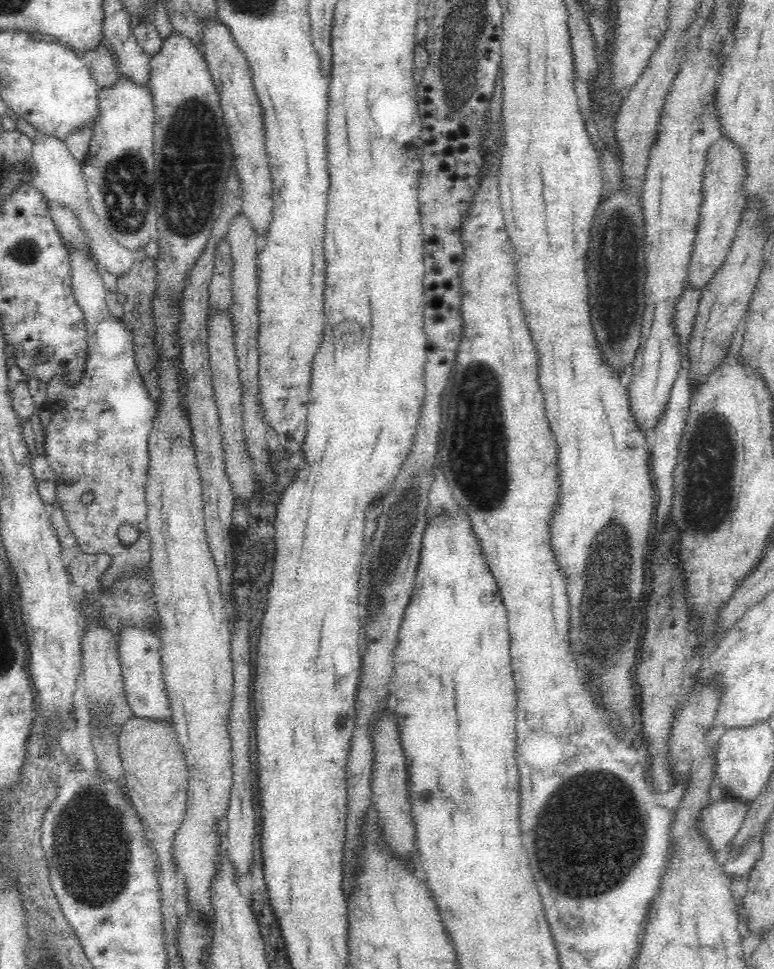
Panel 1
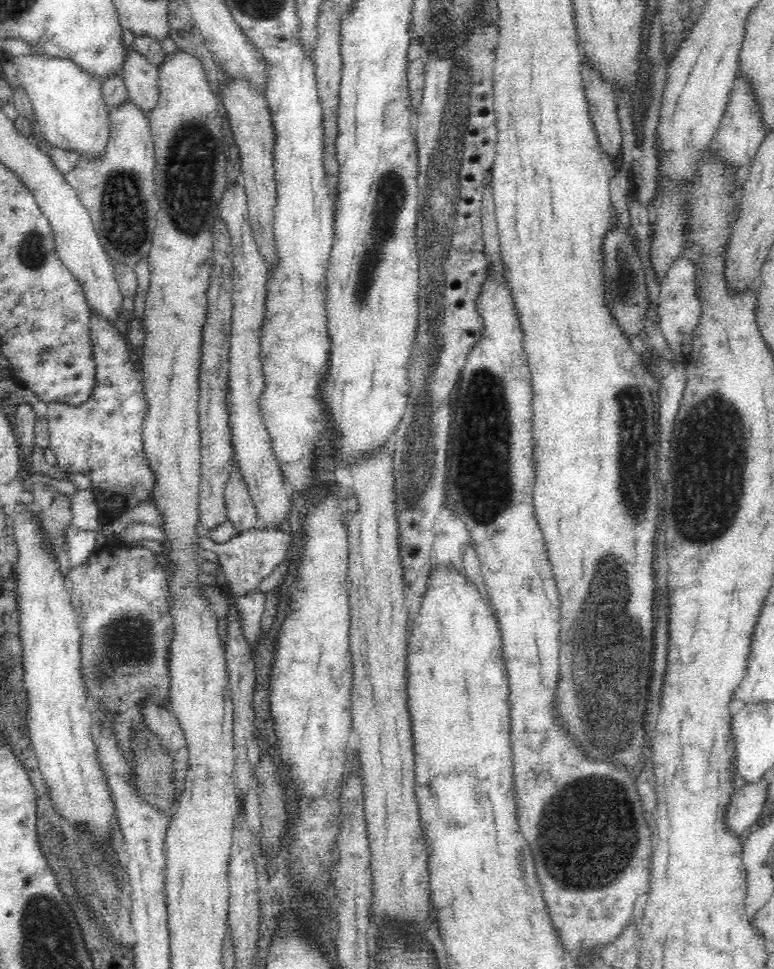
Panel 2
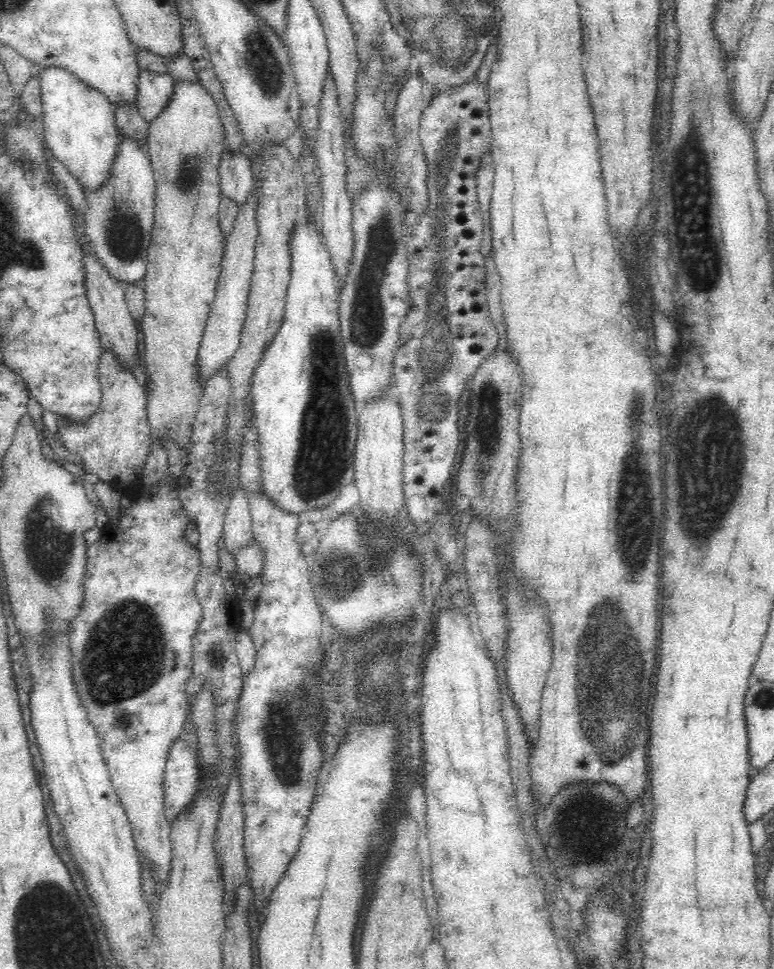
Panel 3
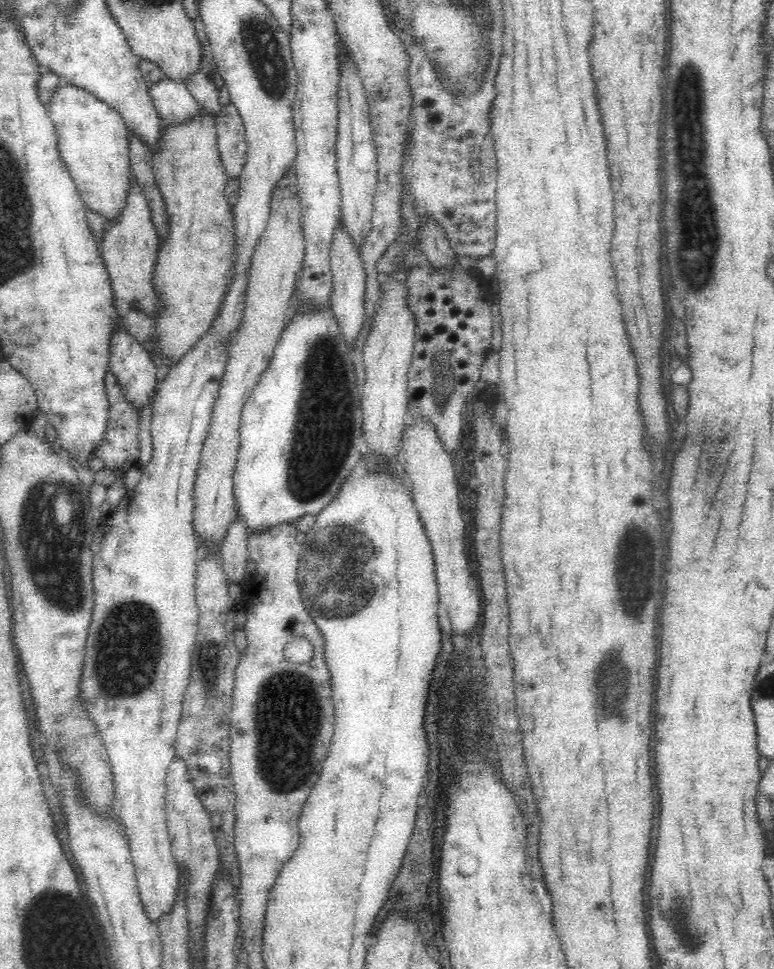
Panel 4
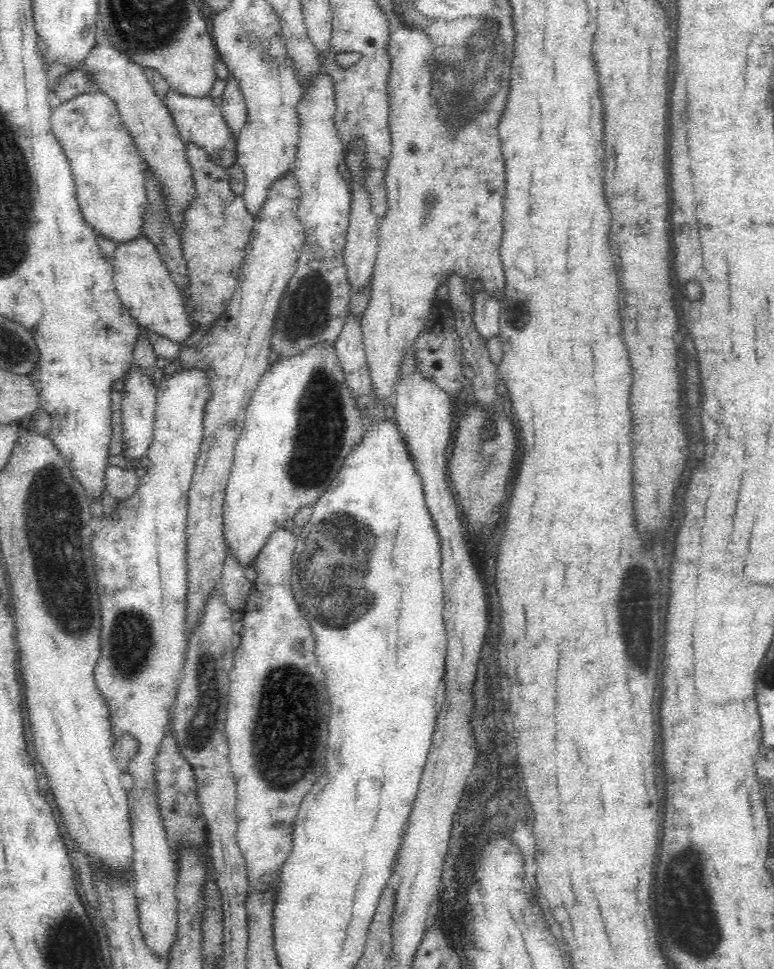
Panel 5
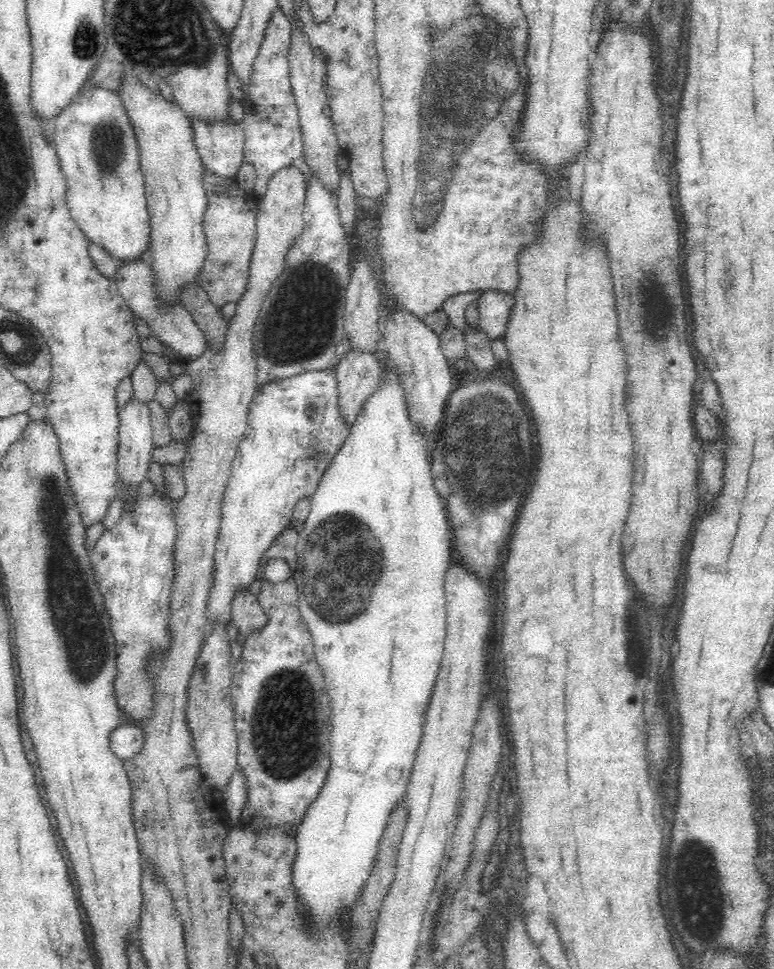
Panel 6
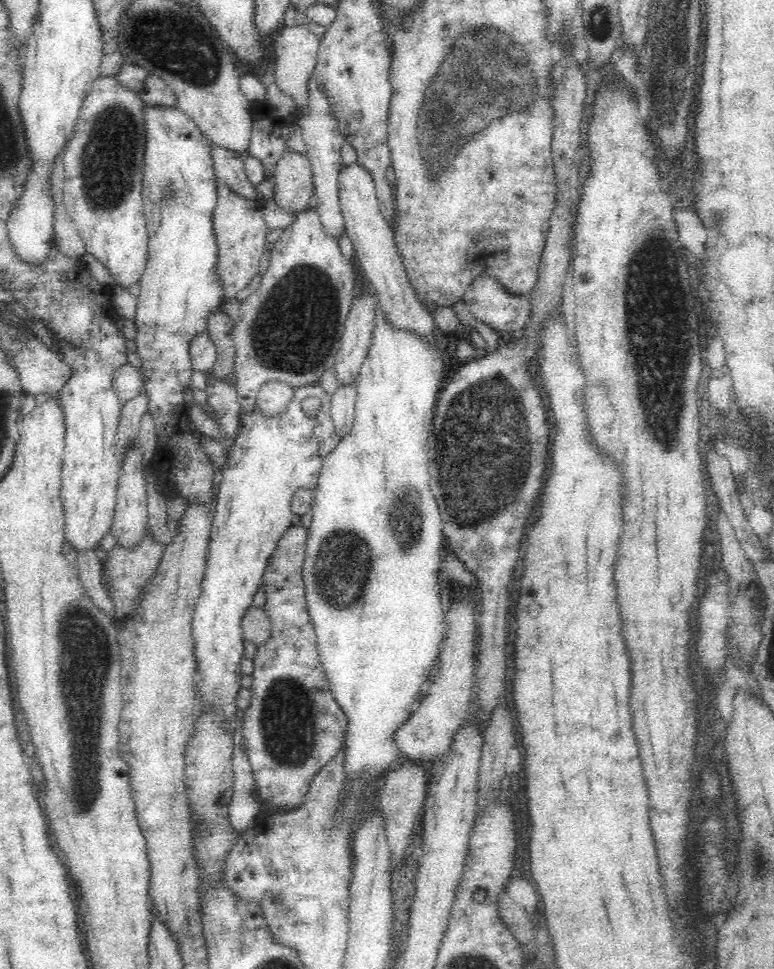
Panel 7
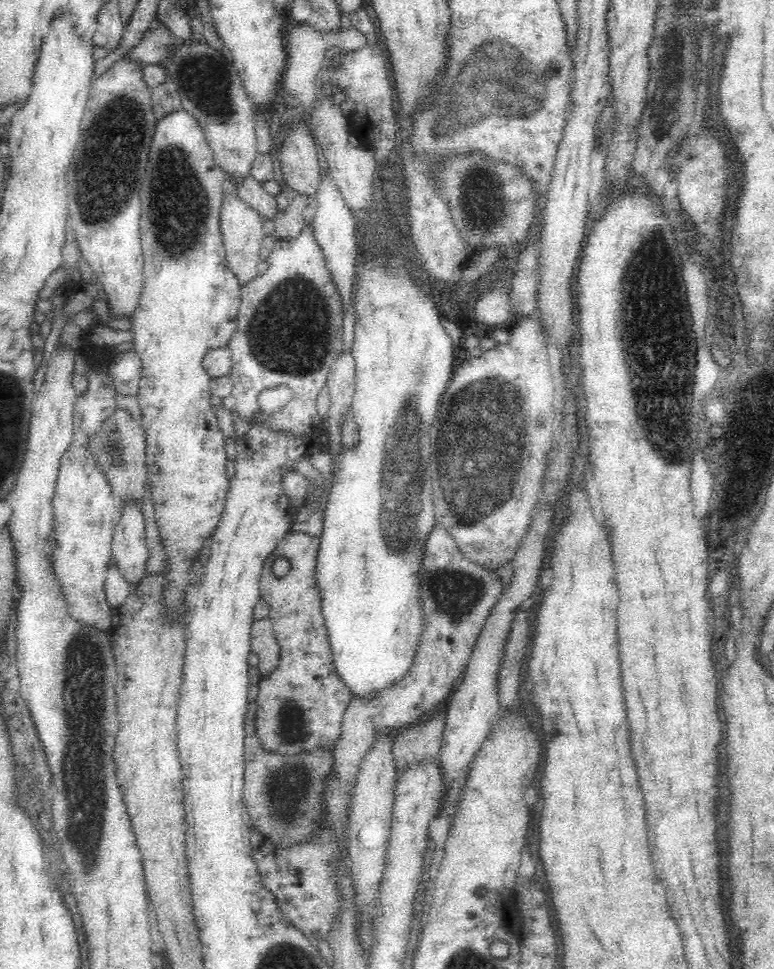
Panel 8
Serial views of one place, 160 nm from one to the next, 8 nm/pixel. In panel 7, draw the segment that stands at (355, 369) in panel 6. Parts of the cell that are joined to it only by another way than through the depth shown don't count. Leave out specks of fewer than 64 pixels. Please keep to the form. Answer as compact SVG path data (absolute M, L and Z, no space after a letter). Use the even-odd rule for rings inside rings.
M356 381L352 387L340 387L331 394L330 416L336 436L340 439L350 434L355 421Z

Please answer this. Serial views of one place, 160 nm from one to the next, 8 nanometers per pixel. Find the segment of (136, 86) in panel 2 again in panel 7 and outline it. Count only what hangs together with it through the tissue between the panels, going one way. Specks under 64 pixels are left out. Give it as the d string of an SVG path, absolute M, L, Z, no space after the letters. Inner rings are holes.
M212 144L211 148L217 183L225 184L230 190L246 200L258 200L256 186L245 174L244 161L235 156L231 150L218 149Z

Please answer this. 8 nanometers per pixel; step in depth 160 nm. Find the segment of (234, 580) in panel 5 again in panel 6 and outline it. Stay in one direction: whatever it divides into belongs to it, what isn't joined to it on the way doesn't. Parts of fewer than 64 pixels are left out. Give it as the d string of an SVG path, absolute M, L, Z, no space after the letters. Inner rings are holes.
M247 591L234 600L233 621L234 626L238 629L237 632L248 637L265 628L270 618L262 611L258 598Z

